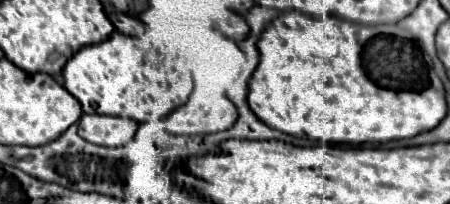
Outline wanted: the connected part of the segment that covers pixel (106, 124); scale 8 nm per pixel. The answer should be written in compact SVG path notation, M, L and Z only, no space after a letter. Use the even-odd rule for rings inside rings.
M82 115L80 119L80 137L96 145L118 147L126 145L138 129L138 123L124 117L110 115Z

